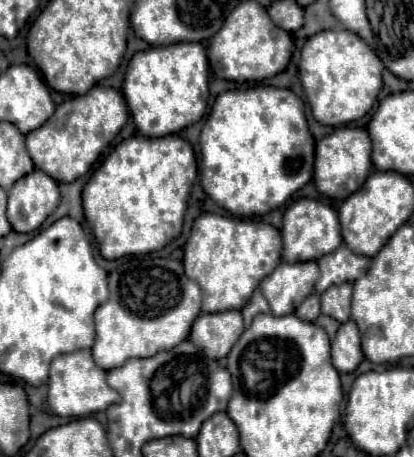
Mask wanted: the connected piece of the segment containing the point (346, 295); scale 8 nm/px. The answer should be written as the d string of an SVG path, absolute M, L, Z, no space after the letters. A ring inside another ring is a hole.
M343 283L343 285L337 285L337 287L329 287L329 291L325 291L321 295L321 313L335 317L341 323L349 321L349 315L351 315L351 285Z

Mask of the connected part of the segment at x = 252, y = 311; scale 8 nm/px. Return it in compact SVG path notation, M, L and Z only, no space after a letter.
M259 289L253 293L251 301L241 309L241 313L245 315L245 325L247 325L247 327L251 325L253 317L255 317L257 313L269 313L269 305L267 305L267 301L265 301L265 297L261 295Z

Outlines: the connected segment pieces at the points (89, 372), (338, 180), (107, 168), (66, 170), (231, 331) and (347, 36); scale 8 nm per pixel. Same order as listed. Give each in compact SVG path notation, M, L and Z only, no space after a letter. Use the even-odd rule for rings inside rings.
M75 351L65 353L53 359L49 371L49 397L47 403L55 415L61 417L85 417L91 413L105 411L109 405L117 403L119 395L107 385L107 373L95 365L91 351Z
M339 127L333 135L317 143L315 149L315 187L319 193L331 199L345 199L353 191L357 191L369 173L373 171L371 165L371 139L369 133L361 127Z
M179 135L159 139L129 137L121 141L93 173L83 189L85 219L107 261L163 249L183 231L187 199L197 175L189 141Z
M95 85L87 95L61 103L43 127L27 135L25 143L37 169L45 171L59 183L71 183L89 171L125 123L127 107L123 95L117 89Z
M223 311L223 313L209 313L199 315L193 323L193 331L189 341L193 341L209 359L223 359L233 343L241 337L245 325L239 311Z
M347 29L321 31L307 39L301 51L301 83L315 119L323 125L343 125L367 115L383 85L383 63L373 55L373 49Z

